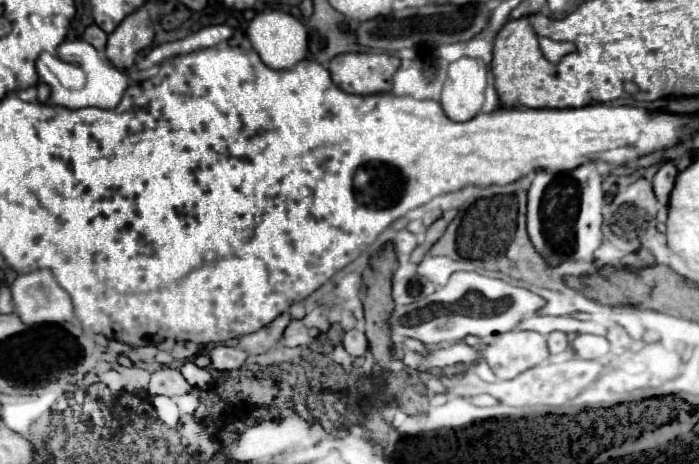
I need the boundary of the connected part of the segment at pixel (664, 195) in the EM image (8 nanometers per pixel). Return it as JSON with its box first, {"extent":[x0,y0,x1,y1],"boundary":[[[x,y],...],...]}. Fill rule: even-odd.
{"extent":[653,161,677,205],"boundary":[[[673,161],[665,163],[665,165],[657,171],[657,175],[655,175],[655,179],[653,179],[653,191],[655,191],[655,197],[657,197],[657,201],[659,201],[661,205],[667,205],[669,193],[671,193],[673,183],[675,183],[675,177],[677,177],[677,167],[675,167]]]}

